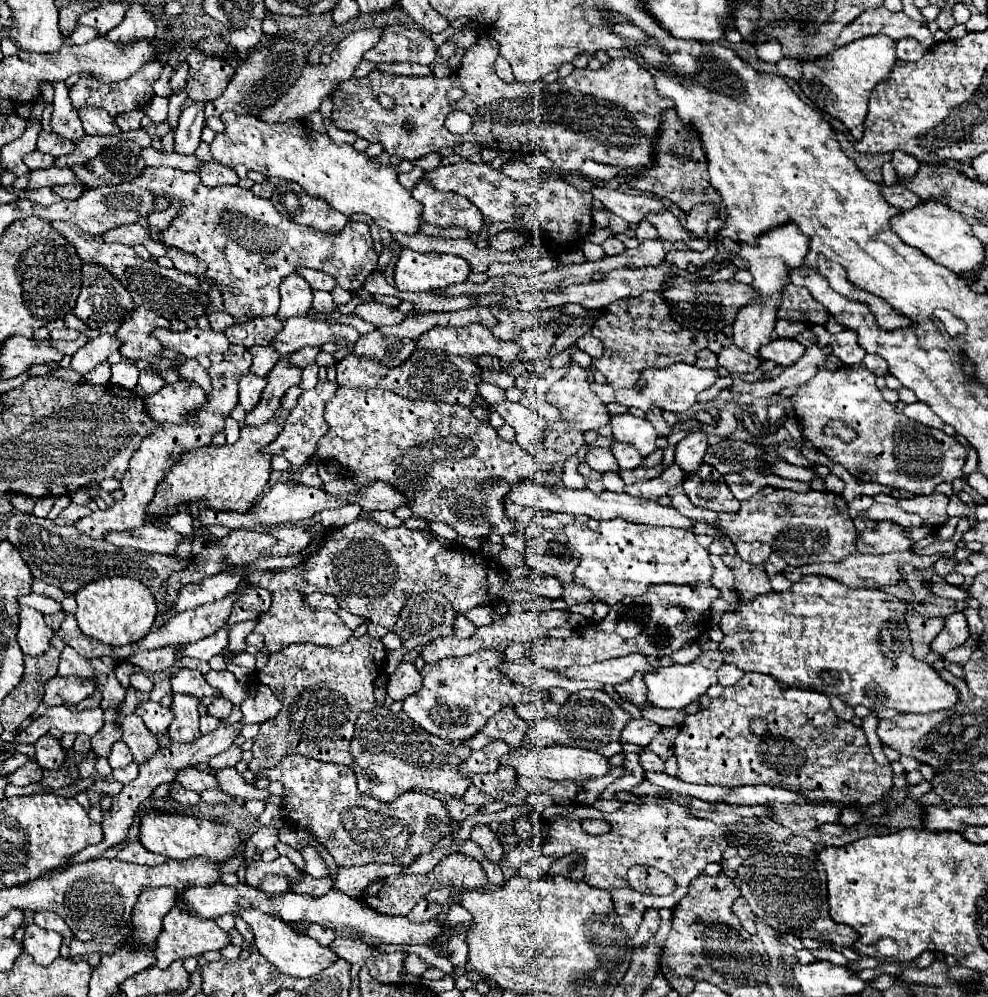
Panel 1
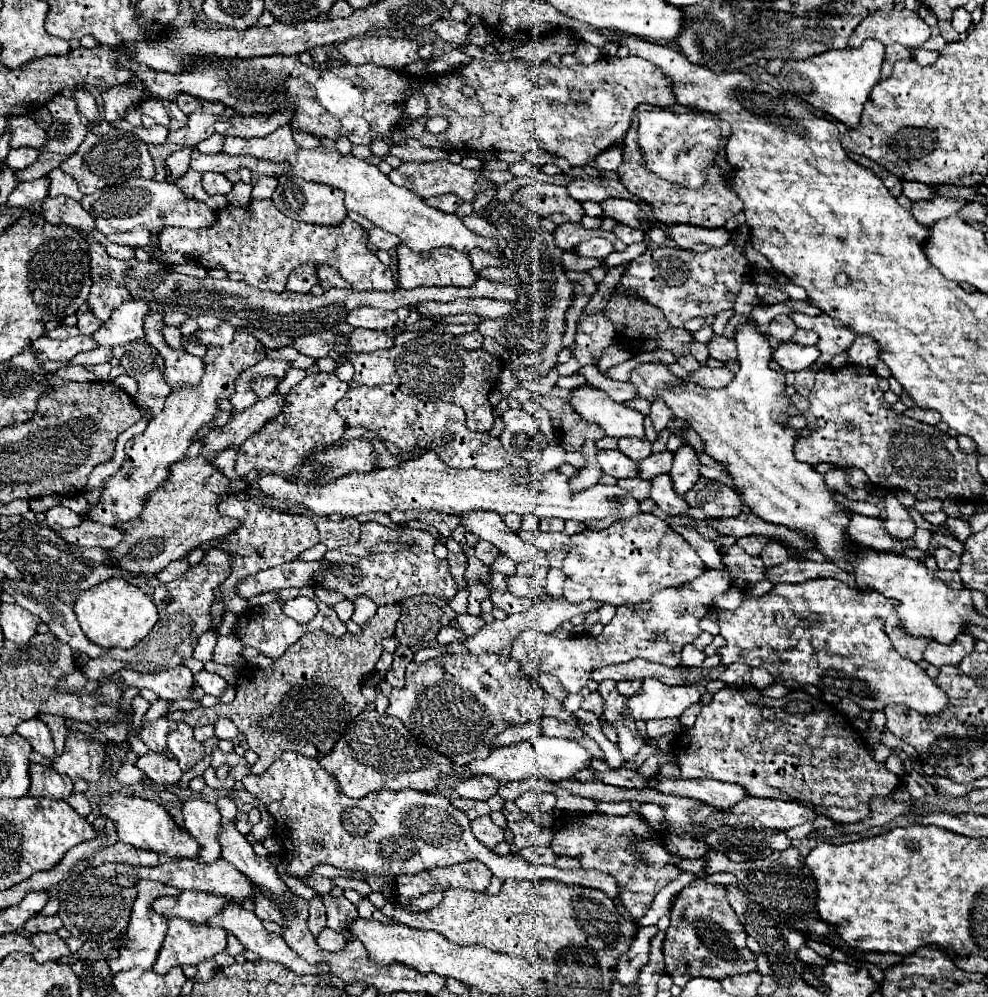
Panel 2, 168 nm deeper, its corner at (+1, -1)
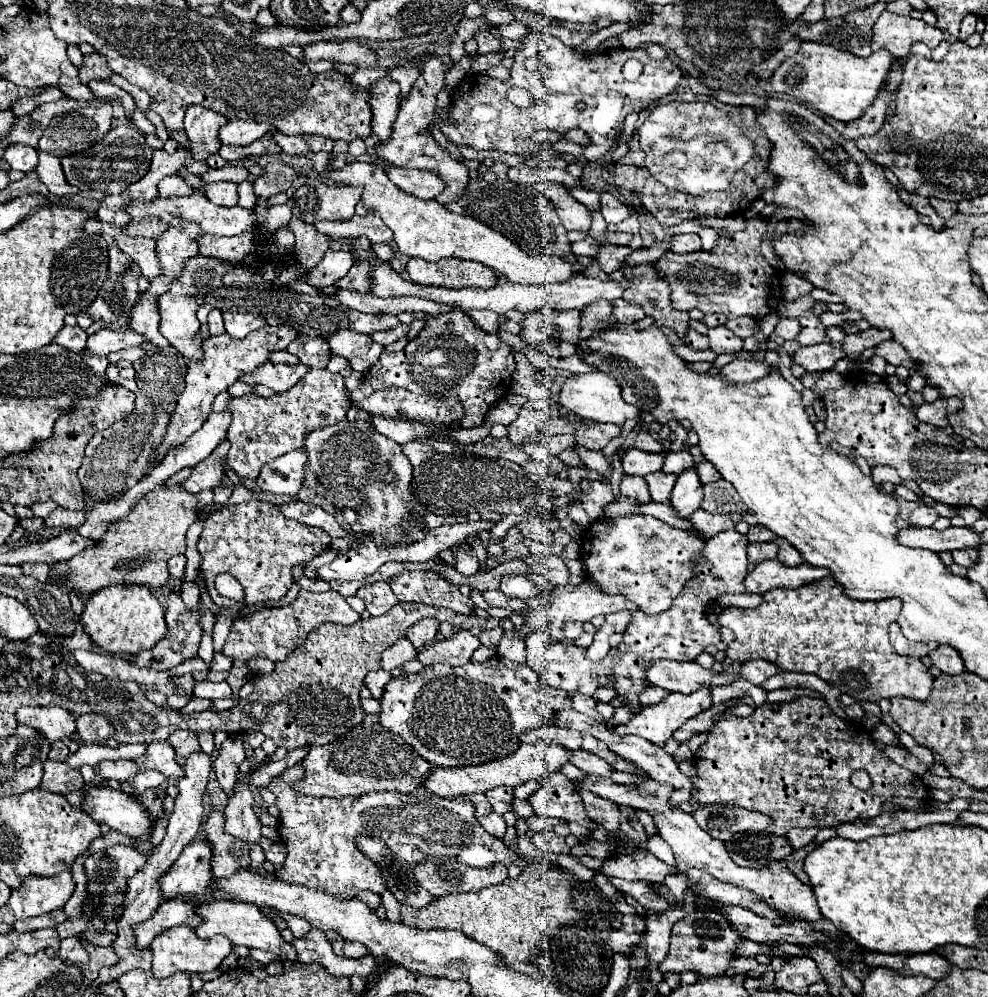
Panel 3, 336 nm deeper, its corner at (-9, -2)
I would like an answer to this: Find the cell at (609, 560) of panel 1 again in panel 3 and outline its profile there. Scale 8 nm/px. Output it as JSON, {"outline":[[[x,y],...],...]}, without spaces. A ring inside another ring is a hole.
{"outline":[[[631,514],[631,516],[621,516],[621,518],[599,518],[599,520],[595,520],[589,528],[585,528],[585,532],[583,532],[583,536],[581,536],[581,560],[585,562],[585,568],[587,568],[589,578],[591,578],[595,584],[599,584],[605,592],[619,592],[619,594],[627,596],[627,598],[633,600],[633,602],[639,606],[639,610],[643,610],[645,614],[659,614],[659,612],[663,612],[663,610],[667,610],[667,608],[671,606],[673,596],[677,596],[677,594],[683,590],[683,584],[693,576],[693,560],[701,554],[701,548],[703,548],[703,546],[705,546],[705,540],[701,540],[701,538],[697,538],[697,536],[691,536],[691,534],[685,532],[685,530],[673,528],[673,526],[669,526],[669,524],[665,524],[665,522],[657,520],[657,518],[653,518],[653,516],[637,516],[637,514]]]}

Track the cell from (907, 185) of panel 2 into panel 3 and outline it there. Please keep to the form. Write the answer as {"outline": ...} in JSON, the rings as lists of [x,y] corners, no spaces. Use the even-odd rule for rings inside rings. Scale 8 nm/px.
{"outline":[[[929,198],[931,206],[937,210],[937,214],[945,220],[953,218],[957,214],[957,204],[955,202],[947,202],[947,200],[937,200],[937,198]]]}

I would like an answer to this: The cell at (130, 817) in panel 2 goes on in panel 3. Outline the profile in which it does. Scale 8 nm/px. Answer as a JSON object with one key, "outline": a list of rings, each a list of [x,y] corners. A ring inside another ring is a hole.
{"outline":[[[89,786],[83,794],[81,810],[85,810],[95,822],[127,834],[131,838],[143,836],[151,828],[151,820],[143,806],[125,792],[117,792],[109,786]]]}

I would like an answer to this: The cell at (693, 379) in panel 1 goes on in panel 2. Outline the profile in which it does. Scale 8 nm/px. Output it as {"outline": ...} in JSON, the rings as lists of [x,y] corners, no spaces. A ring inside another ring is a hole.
{"outline":[[[699,367],[687,381],[695,381],[697,385],[703,387],[727,387],[733,379],[733,373],[727,367],[721,369],[709,369],[709,367]],[[695,375],[695,377],[693,377]]]}

